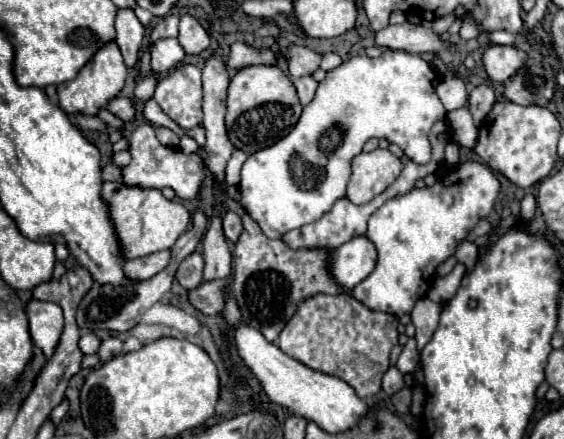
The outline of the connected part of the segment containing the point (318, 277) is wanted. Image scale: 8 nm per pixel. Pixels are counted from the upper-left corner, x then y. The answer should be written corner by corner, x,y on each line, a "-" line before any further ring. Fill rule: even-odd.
242,216
244,230
234,246
234,282
232,290
238,300
242,320
260,330
266,340
276,342
286,322
294,316
300,300
314,294
340,294
328,274
330,250
292,250
282,240
270,240
262,234
260,226
248,216

